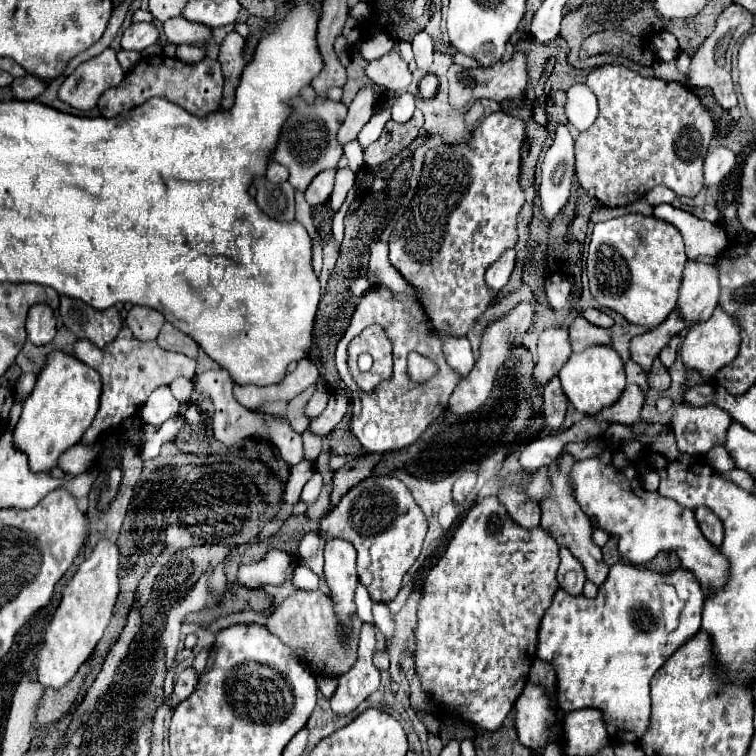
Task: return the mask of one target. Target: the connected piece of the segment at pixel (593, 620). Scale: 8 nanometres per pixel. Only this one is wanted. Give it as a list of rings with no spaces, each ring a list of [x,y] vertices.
[[[617,562],[611,566],[607,580],[599,586],[597,598],[585,598],[583,594],[571,596],[559,588],[551,606],[545,610],[537,644],[537,658],[553,664],[553,670],[557,672],[559,708],[563,712],[597,708],[603,714],[611,740],[639,742],[650,723],[651,678],[679,646],[699,632],[703,600],[699,582],[689,570],[679,568],[671,574],[659,574],[629,562]]]

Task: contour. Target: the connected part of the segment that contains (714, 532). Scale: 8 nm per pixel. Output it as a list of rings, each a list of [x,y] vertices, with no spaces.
[[[697,508],[695,516],[697,516],[699,528],[705,534],[705,538],[711,544],[719,546],[723,542],[723,524],[721,524],[721,520],[713,512],[709,512],[709,508]]]

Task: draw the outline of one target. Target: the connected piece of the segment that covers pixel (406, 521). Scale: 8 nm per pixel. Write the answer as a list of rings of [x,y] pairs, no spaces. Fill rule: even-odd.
[[[395,476],[367,478],[353,486],[335,510],[321,520],[319,534],[323,538],[341,538],[355,546],[359,582],[367,588],[373,602],[387,604],[397,596],[405,572],[421,554],[427,518],[401,480]]]

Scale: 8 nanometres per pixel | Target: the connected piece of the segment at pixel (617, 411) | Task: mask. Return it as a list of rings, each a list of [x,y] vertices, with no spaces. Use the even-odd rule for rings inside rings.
[[[629,384],[625,392],[621,394],[621,400],[617,400],[617,404],[611,404],[609,408],[603,408],[595,420],[635,424],[641,416],[643,404],[645,404],[645,398],[643,398],[641,388],[637,384]]]

